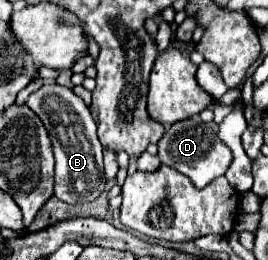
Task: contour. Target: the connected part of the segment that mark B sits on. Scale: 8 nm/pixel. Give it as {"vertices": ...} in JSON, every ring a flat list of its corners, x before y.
{"vertices":[[43,85,35,95,29,95,27,105,43,121,55,153,55,195,65,203,89,203,105,189,103,153,97,139,95,121,89,107,73,89,63,85]]}

